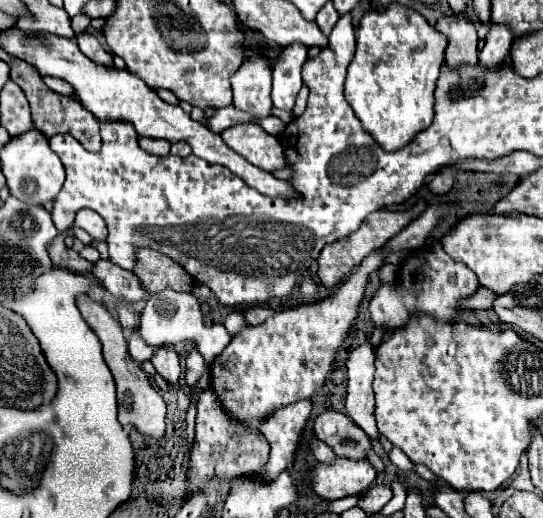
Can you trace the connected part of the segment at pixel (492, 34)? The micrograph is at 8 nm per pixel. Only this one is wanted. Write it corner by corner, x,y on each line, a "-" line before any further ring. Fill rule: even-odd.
493,25
487,33
487,43
483,47
483,53
479,53
479,65
483,69
499,69
509,55
513,43
513,35
505,27

